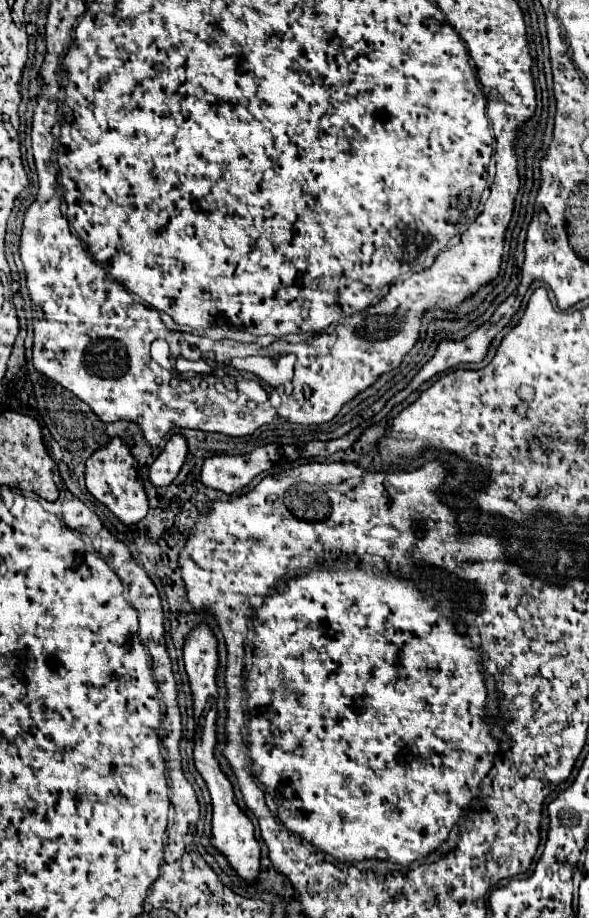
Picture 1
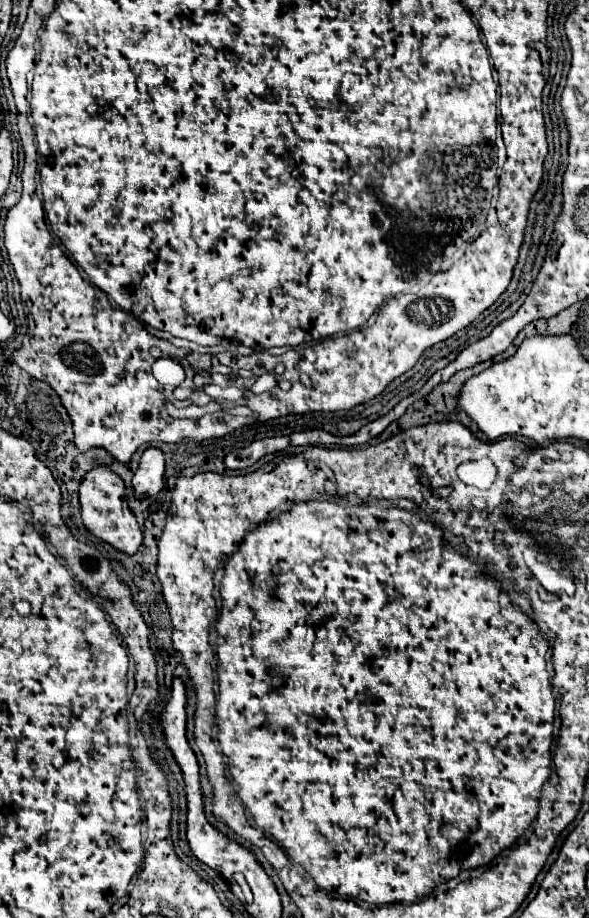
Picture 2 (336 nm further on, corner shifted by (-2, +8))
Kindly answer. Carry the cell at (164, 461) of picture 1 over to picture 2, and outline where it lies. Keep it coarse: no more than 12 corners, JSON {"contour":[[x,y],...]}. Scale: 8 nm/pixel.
{"contour":[[146,448],[132,478],[138,498],[164,488],[164,452]]}

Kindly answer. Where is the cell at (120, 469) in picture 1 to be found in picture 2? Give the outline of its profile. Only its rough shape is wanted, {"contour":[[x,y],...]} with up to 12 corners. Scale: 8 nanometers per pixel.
{"contour":[[94,466],[80,484],[86,528],[134,554],[142,530],[124,480]]}

